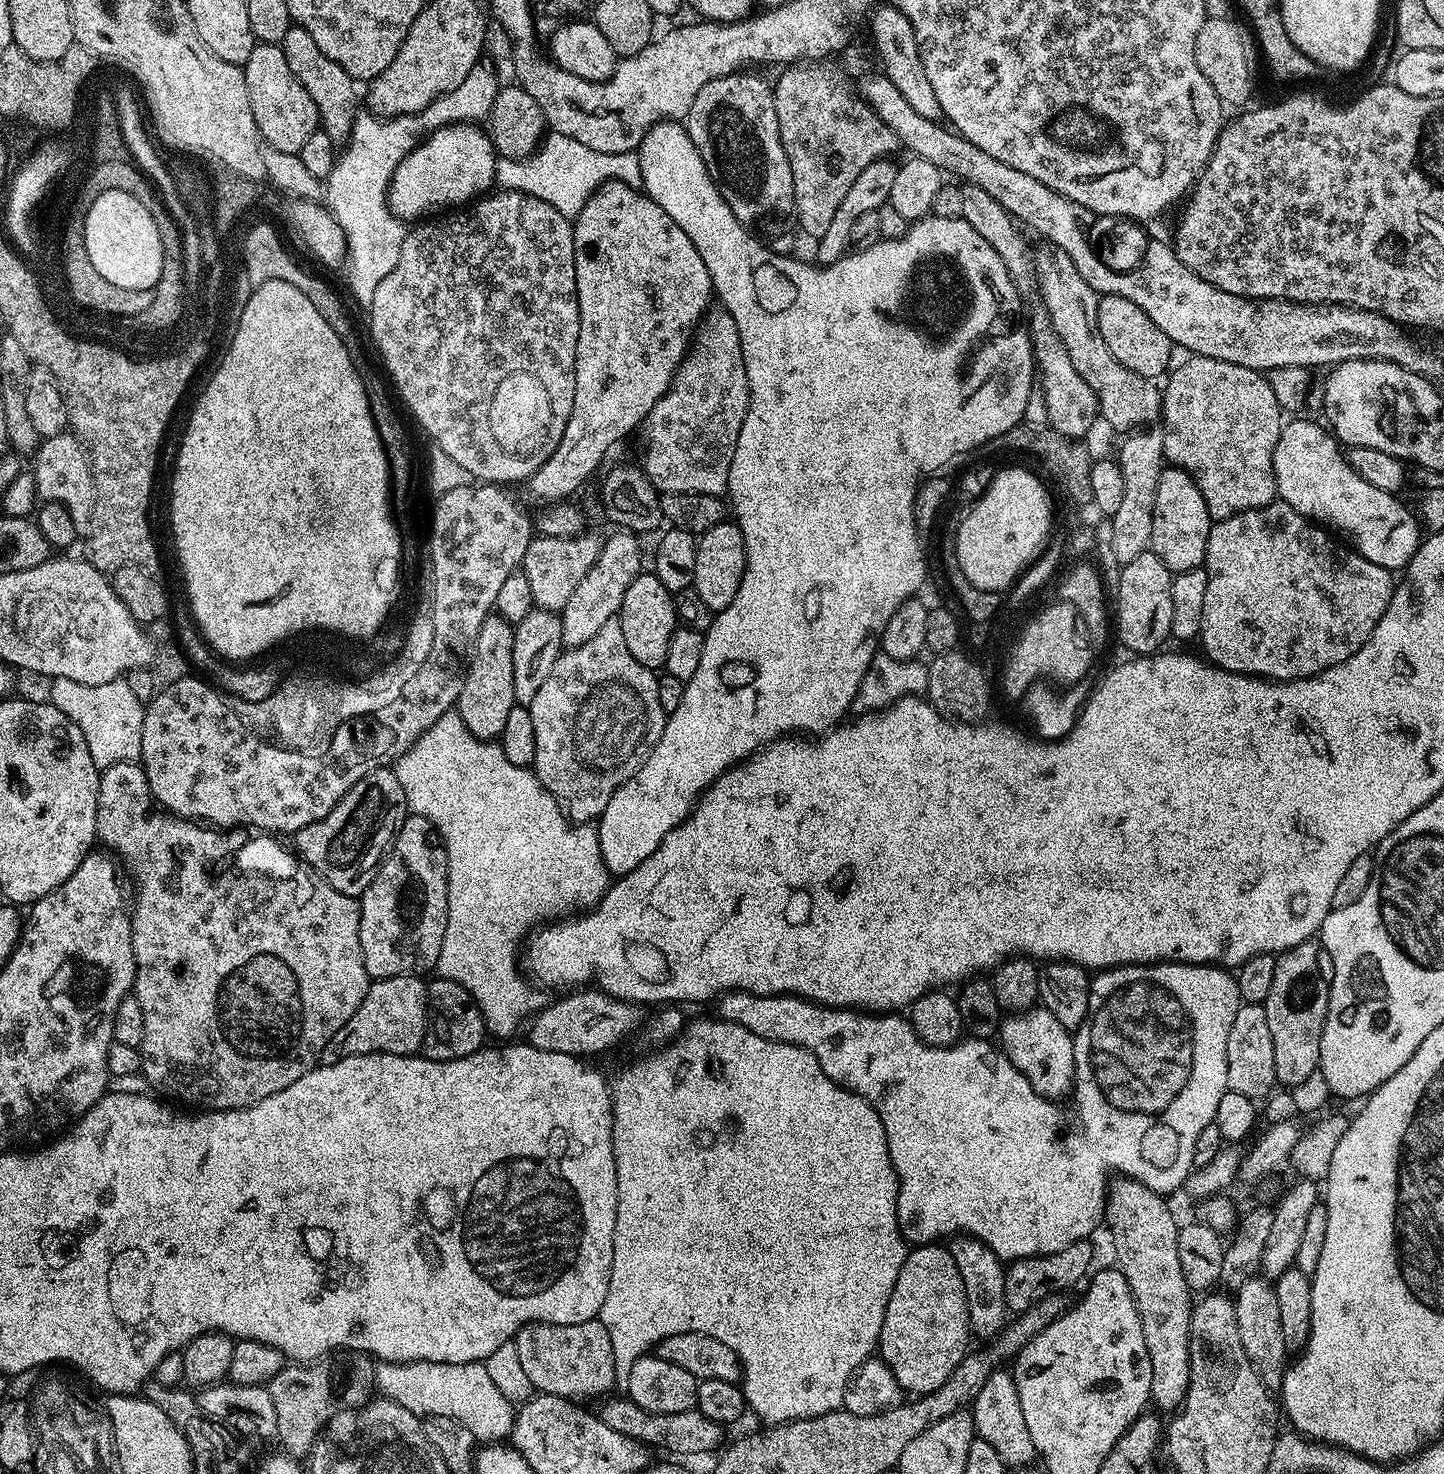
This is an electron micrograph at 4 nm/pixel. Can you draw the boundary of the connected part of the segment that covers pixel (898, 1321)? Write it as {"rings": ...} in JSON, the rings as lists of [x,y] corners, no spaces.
{"rings":[[[933,1242],[921,1244],[909,1251],[902,1262],[902,1270],[898,1270],[898,1282],[894,1282],[890,1302],[886,1306],[886,1318],[880,1331],[879,1359],[892,1371],[900,1389],[905,1393],[912,1392],[908,1394],[915,1394],[917,1397],[938,1390],[942,1382],[946,1382],[946,1378],[954,1374],[954,1366],[958,1366],[958,1362],[962,1362],[962,1358],[970,1351],[970,1325],[962,1274],[958,1274],[958,1266],[951,1251],[947,1247],[939,1248],[940,1246]]]}

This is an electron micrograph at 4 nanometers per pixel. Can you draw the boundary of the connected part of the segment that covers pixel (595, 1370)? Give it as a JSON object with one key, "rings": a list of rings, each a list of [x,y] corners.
{"rings":[[[598,1318],[577,1324],[521,1324],[514,1343],[522,1371],[530,1377],[537,1393],[585,1402],[595,1396],[607,1397],[613,1391],[611,1388],[617,1387],[610,1334]]]}

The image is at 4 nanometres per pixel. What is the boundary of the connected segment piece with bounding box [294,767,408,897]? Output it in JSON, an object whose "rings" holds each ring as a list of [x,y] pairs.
{"rings":[[[391,767],[376,768],[366,778],[354,782],[326,818],[295,833],[294,848],[303,863],[321,880],[334,886],[334,890],[359,897],[376,877],[376,870],[396,839],[407,812],[406,794],[395,771]]]}

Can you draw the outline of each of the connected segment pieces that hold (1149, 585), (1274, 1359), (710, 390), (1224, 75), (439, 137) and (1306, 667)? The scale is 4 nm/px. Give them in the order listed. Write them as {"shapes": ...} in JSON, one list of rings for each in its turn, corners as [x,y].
{"shapes":[[[[1146,551],[1142,554],[1138,554],[1138,558],[1134,558],[1130,563],[1123,565],[1119,569],[1120,571],[1120,585],[1116,588],[1116,614],[1114,610],[1114,632],[1118,637],[1119,643],[1125,644],[1133,654],[1152,654],[1157,650],[1165,647],[1164,639],[1167,641],[1172,634],[1172,603],[1170,602],[1170,586],[1172,585],[1173,573],[1162,562],[1162,558],[1158,558],[1152,551]]],[[[1264,1278],[1247,1280],[1242,1287],[1235,1289],[1234,1303],[1238,1318],[1238,1338],[1242,1338],[1242,1350],[1246,1350],[1254,1370],[1262,1378],[1265,1386],[1269,1390],[1279,1389],[1290,1350],[1282,1334],[1282,1314],[1278,1314],[1275,1287]]],[[[723,306],[713,307],[705,312],[704,319],[696,329],[694,343],[677,368],[668,393],[657,402],[654,410],[650,410],[642,425],[645,448],[642,467],[657,492],[723,497],[728,490],[730,462],[734,458],[734,446],[748,413],[749,402],[750,386],[746,378],[746,362],[742,358],[738,326],[734,326],[734,318],[730,318]]],[[[1231,15],[1227,16],[1208,16],[1205,19],[1202,30],[1198,30],[1198,42],[1194,42],[1194,58],[1198,58],[1198,70],[1206,74],[1210,86],[1218,94],[1218,98],[1225,105],[1244,104],[1247,105],[1248,99],[1252,96],[1252,91],[1256,88],[1256,64],[1258,68],[1258,49],[1256,47],[1256,37],[1253,36],[1251,27],[1239,19],[1232,20]]],[[[472,122],[447,124],[437,132],[429,132],[406,158],[402,158],[388,183],[388,208],[397,218],[416,222],[432,214],[427,212],[435,208],[452,210],[467,205],[493,187],[498,159],[496,149],[487,131],[476,127],[480,126]]],[[[1273,502],[1265,508],[1246,510],[1225,520],[1215,521],[1210,530],[1210,538],[1206,542],[1206,558],[1202,565],[1208,572],[1206,599],[1202,606],[1202,630],[1198,637],[1198,644],[1204,647],[1203,655],[1219,668],[1283,682],[1319,676],[1320,673],[1346,662],[1346,658],[1356,653],[1370,638],[1370,634],[1374,634],[1374,626],[1378,626],[1382,614],[1386,614],[1390,606],[1390,598],[1394,591],[1394,576],[1389,569],[1362,558],[1355,550],[1343,543],[1335,544],[1331,538],[1333,539],[1323,527],[1317,526],[1309,517],[1298,514],[1298,510],[1283,502]]]]}

